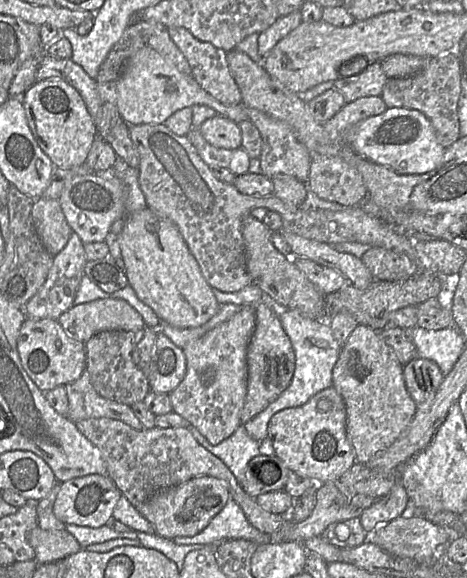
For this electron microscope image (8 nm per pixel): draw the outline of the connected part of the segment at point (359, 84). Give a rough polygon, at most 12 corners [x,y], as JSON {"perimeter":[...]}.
{"perimeter":[[381,63],[334,81],[346,103],[379,96],[388,81]]}

